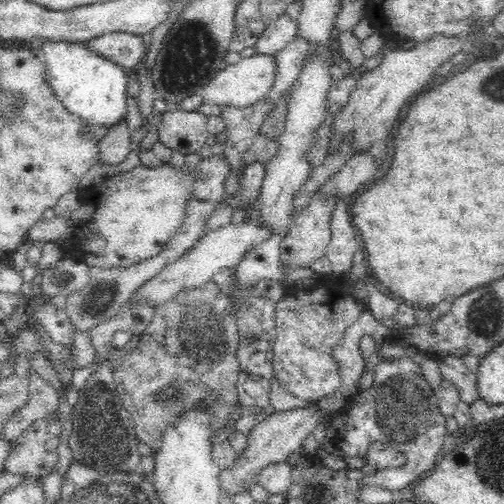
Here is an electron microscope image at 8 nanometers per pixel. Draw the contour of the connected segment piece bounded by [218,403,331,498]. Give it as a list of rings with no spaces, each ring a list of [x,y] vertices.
[[[305,403],[288,411],[278,411],[262,422],[258,422],[247,435],[247,445],[242,456],[237,457],[233,467],[219,472],[218,480],[223,497],[232,498],[238,492],[249,490],[250,486],[256,484],[256,476],[265,466],[284,462],[290,454],[298,452],[302,447],[302,442],[316,429],[318,418],[322,423],[326,423],[327,427],[331,425],[330,415],[322,413],[318,405],[314,403]]]

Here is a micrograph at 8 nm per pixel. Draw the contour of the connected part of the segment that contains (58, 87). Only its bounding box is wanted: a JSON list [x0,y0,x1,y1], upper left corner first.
[36,40,130,128]

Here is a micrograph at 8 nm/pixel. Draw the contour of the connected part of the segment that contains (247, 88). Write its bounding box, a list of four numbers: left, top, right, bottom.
[201,55,276,107]

